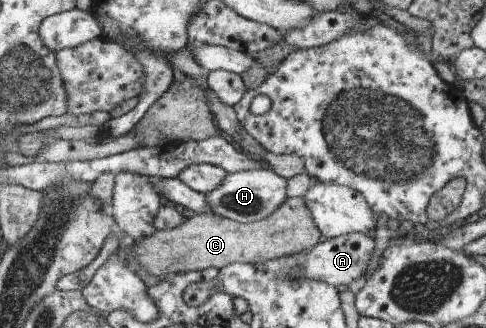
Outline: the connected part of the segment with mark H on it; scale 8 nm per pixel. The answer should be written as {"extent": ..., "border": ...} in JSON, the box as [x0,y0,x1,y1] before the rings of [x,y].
{"extent":[206,169,287,223],"border":[[[268,169],[228,173],[218,188],[206,194],[211,212],[239,223],[253,223],[270,216],[287,198],[286,179]]]}

